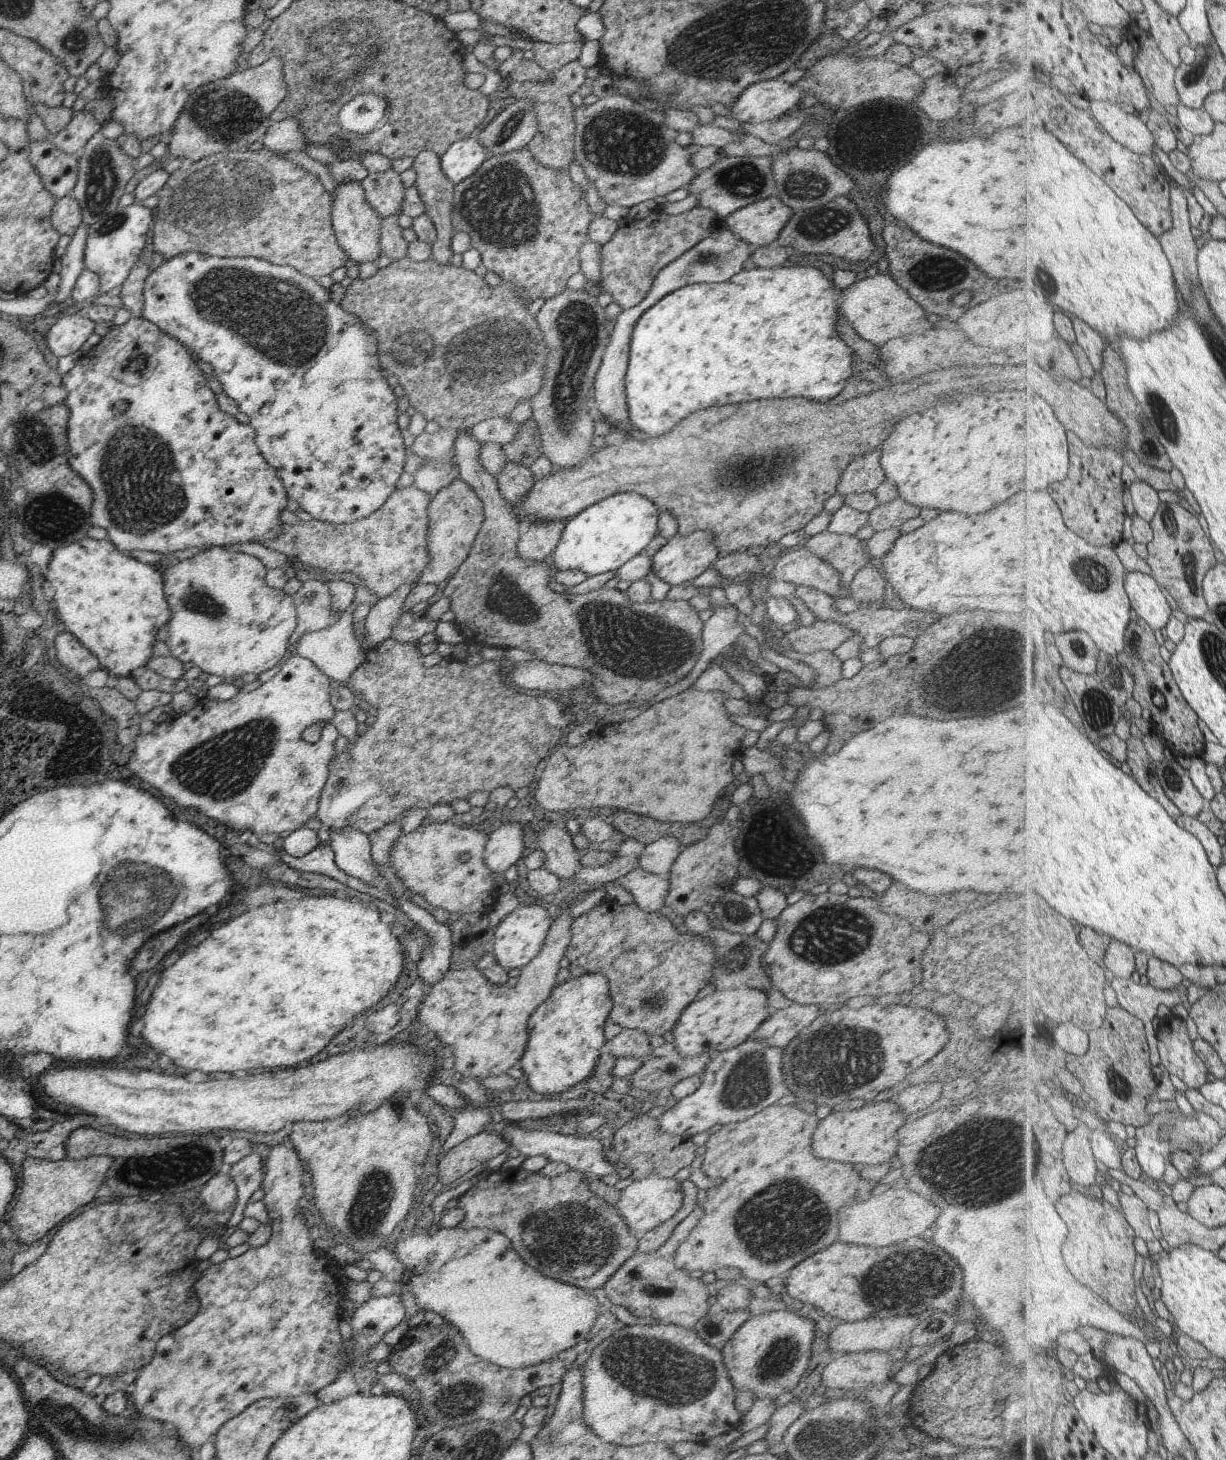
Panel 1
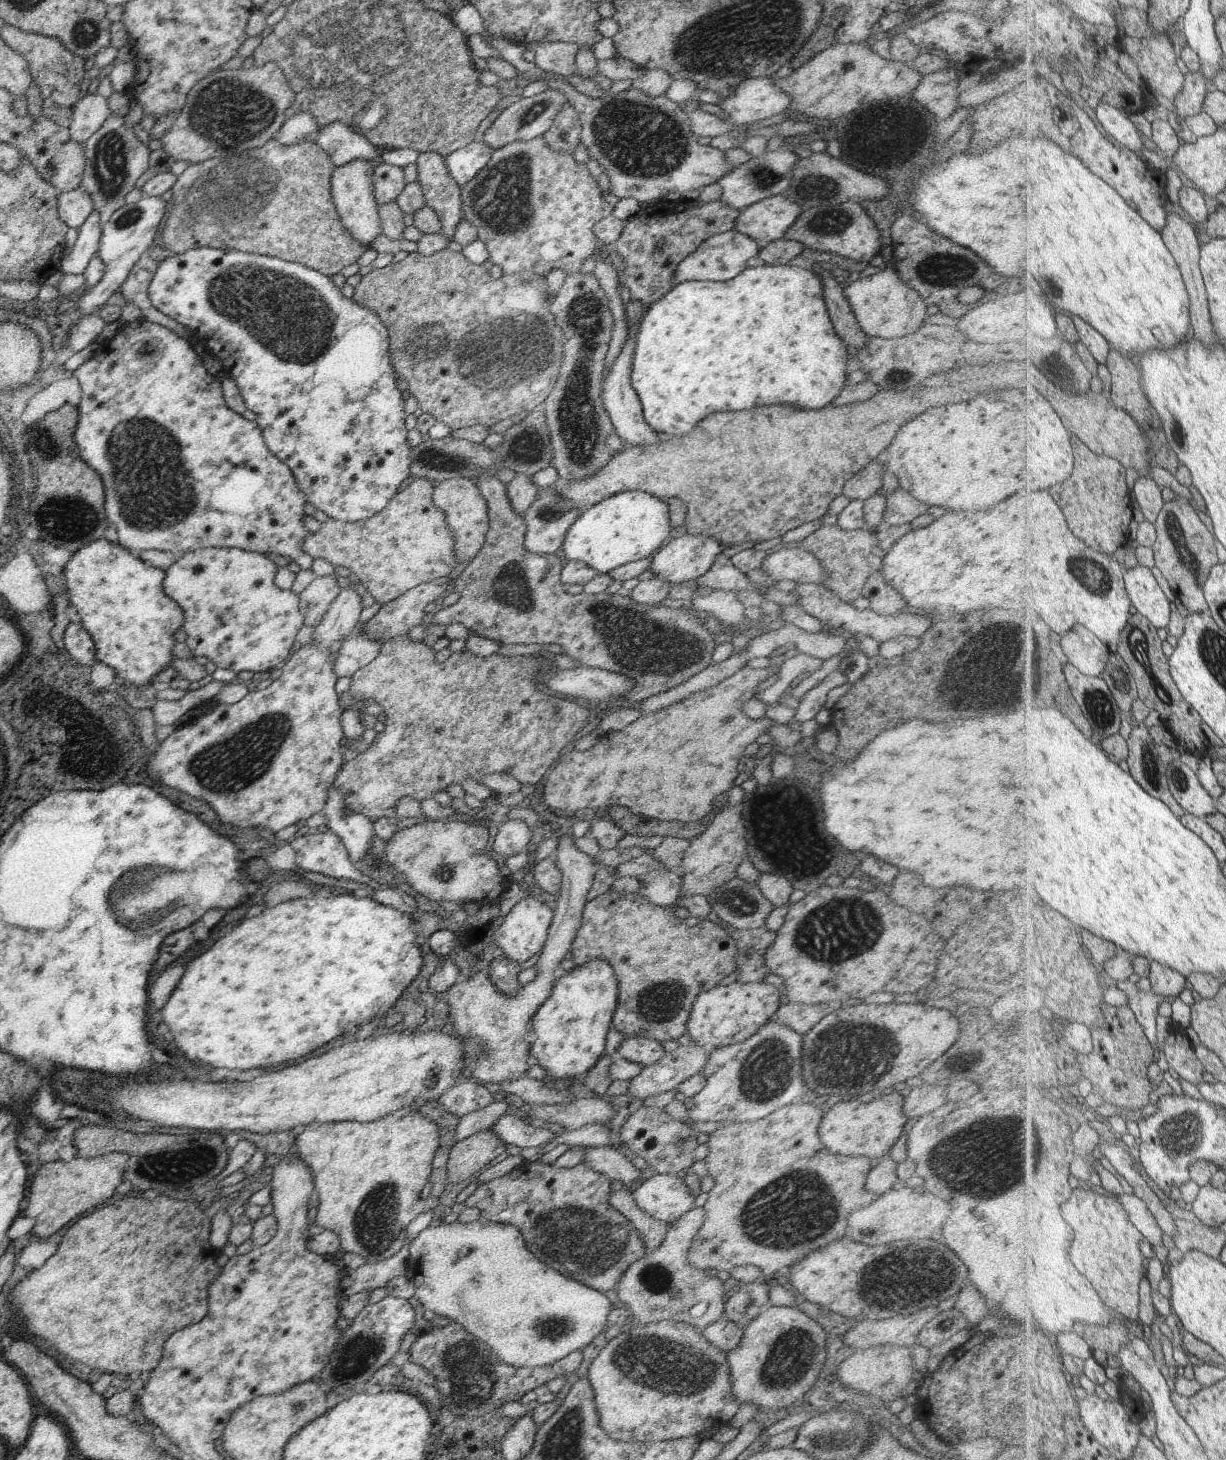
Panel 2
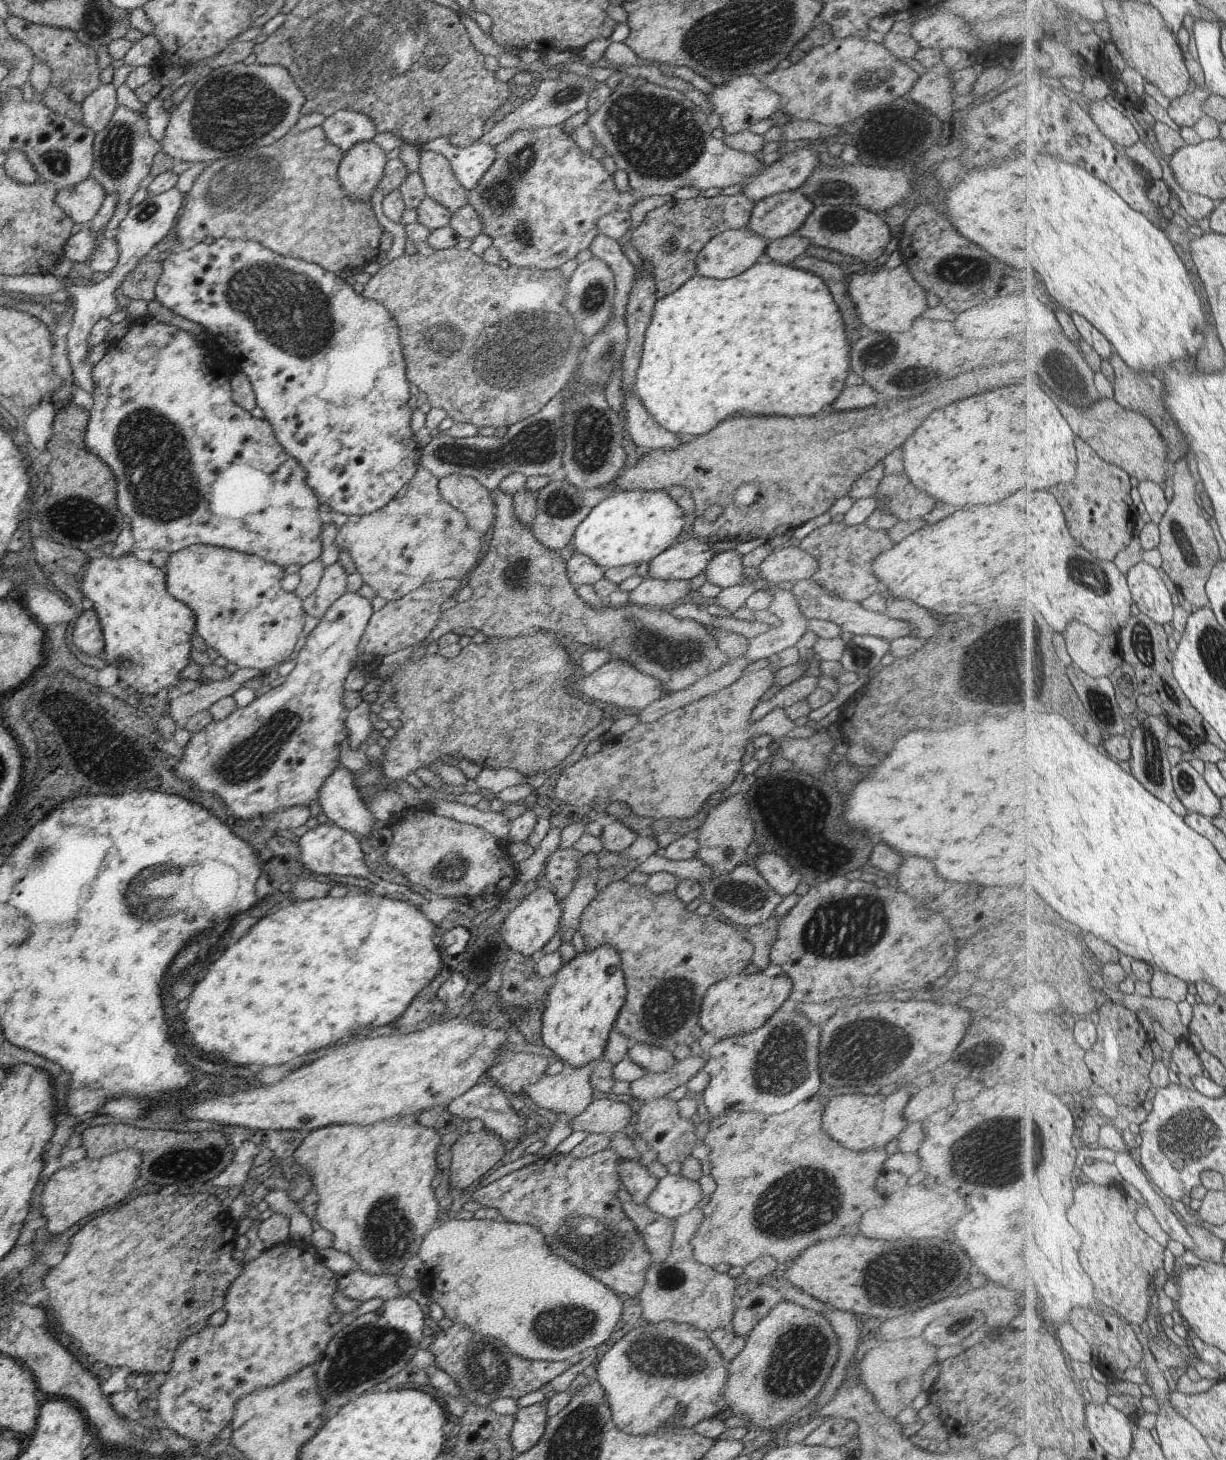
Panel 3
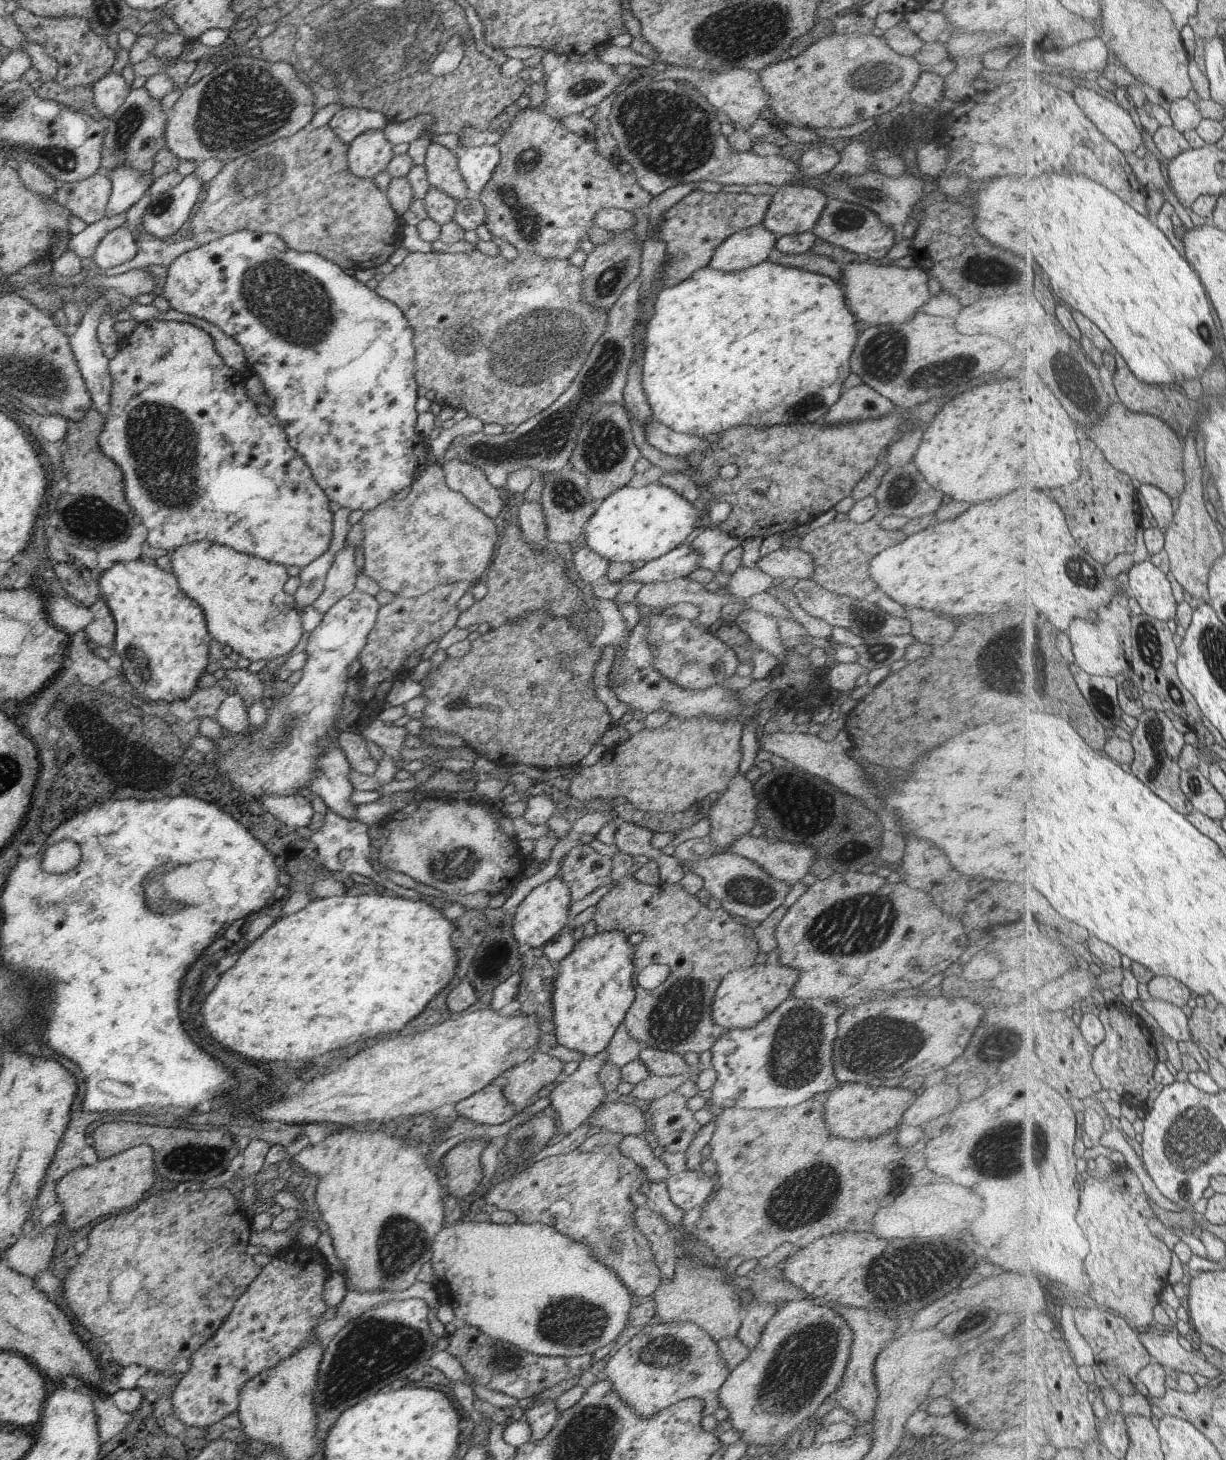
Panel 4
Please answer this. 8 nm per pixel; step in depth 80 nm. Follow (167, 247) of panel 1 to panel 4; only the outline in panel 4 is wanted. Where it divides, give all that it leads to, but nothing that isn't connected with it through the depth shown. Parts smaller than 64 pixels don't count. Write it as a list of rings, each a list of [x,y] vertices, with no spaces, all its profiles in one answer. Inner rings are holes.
[[[329,125],[317,130],[305,126],[291,136],[225,163],[221,172],[205,184],[205,197],[191,219],[189,236],[195,243],[192,249],[236,231],[251,229],[277,233],[288,247],[300,253],[313,251],[331,259],[344,271],[376,267],[387,262],[393,250],[401,247],[405,224],[394,211],[386,192],[375,186],[373,177],[358,177],[348,171],[347,149],[348,144],[342,143]]]

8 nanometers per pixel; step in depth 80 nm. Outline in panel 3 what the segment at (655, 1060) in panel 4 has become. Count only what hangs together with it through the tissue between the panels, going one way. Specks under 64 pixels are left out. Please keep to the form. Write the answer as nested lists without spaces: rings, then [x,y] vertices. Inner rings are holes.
[[[637,1042],[631,1043],[626,1056],[647,1073],[664,1073],[675,1060],[669,1049]]]

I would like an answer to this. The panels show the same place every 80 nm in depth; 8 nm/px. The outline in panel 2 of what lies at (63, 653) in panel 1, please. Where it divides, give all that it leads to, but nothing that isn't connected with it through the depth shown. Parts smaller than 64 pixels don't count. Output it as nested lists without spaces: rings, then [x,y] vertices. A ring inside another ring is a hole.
[[[74,617],[66,626],[63,644],[71,661],[74,660],[85,666],[92,666],[97,661],[94,655],[94,642],[82,622],[77,620],[79,618]]]

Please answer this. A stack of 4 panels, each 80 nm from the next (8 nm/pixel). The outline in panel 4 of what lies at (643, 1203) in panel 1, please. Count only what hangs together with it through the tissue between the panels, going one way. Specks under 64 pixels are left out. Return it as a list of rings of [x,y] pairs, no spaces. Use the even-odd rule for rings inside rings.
[[[685,1169],[672,1173],[666,1180],[666,1189],[671,1202],[684,1212],[702,1202],[715,1189],[715,1181],[701,1169]]]

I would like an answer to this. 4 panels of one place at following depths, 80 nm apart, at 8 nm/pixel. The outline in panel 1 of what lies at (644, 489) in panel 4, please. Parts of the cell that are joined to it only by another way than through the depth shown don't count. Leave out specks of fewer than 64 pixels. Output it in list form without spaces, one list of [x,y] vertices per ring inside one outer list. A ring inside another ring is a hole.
[[[619,493],[579,511],[564,524],[551,564],[557,571],[575,569],[587,576],[609,572],[643,552],[657,533],[659,510],[643,495]]]

